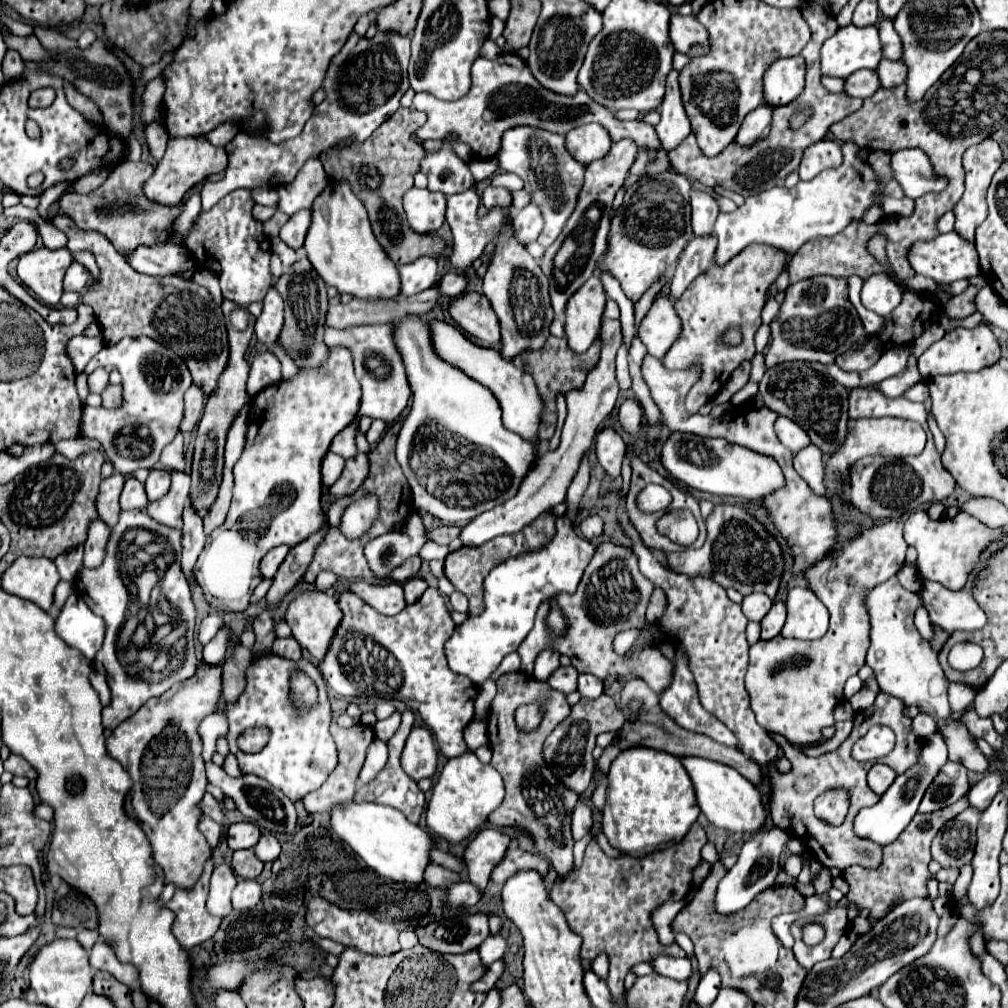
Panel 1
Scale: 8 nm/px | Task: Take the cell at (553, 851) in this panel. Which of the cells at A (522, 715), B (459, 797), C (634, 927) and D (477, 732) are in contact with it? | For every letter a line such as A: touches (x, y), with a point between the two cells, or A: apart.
A: touches (537, 726)
B: touches (503, 789)
C: touches (566, 875)
D: touches (486, 730)

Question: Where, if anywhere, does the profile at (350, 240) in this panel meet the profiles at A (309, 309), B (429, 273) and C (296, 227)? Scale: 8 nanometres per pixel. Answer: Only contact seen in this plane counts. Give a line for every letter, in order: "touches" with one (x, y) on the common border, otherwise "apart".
A: touches (314, 269)
B: touches (400, 279)
C: touches (308, 229)

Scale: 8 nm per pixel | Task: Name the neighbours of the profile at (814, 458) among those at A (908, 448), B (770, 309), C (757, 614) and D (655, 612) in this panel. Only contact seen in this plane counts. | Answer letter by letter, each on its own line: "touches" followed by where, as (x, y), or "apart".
A: touches (823, 474)
B: apart
C: apart
D: apart

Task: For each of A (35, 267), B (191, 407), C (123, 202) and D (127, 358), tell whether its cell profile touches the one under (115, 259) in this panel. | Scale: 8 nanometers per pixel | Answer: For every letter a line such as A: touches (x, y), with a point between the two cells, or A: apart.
A: touches (71, 250)
B: touches (201, 388)
C: touches (93, 229)
D: touches (160, 344)

